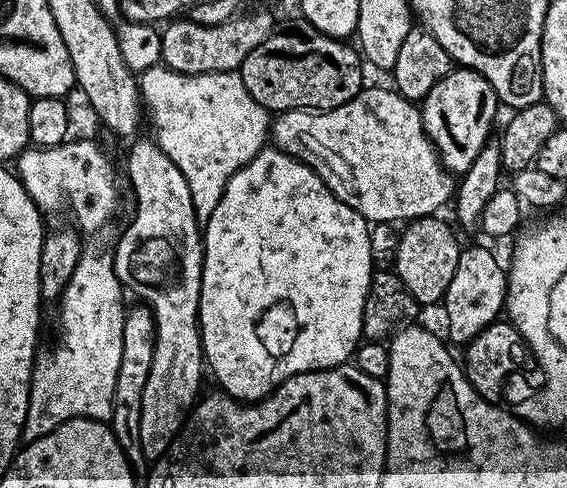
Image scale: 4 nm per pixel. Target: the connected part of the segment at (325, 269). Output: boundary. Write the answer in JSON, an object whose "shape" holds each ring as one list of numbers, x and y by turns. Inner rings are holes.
{"shape":[[263,148,251,162,244,164,228,180,216,212,204,224,204,249,202,252,202,287,198,305,198,325,202,332,202,352,205,365,214,373,219,382,221,393,239,402,253,404,267,398,277,386,297,374,307,374,309,370,330,370,334,366,349,363,363,341,362,326,366,317,366,299,370,296,370,277,374,275,374,246,370,243,371,223,360,212,348,208,316,176,316,172,291,154,277,148]]}

